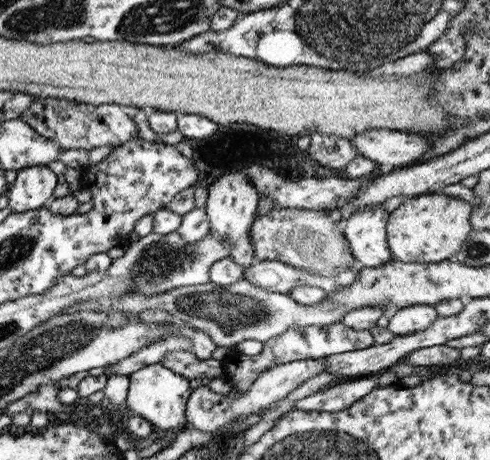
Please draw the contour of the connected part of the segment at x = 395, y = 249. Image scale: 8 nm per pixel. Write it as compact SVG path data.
M440 191L406 197L393 212L388 213L385 232L386 243L391 256L404 263L438 263L452 260L453 255L459 250L461 243L472 229L470 225L471 211L472 206L467 201L443 195Z

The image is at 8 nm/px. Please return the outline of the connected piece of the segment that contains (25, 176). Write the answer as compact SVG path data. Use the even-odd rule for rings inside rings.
M33 165L16 171L15 180L8 185L8 205L11 213L35 210L47 204L53 189L58 185L57 176L46 165Z

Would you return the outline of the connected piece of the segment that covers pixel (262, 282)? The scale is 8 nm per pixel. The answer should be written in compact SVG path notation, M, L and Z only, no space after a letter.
M261 260L243 268L242 277L253 286L271 292L287 292L291 287L314 286L329 293L337 287L351 284L359 271L344 271L333 277L319 277L276 260Z

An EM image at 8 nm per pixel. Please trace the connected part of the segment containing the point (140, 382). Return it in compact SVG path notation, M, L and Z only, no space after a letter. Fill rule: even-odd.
M160 363L146 364L142 369L132 372L128 377L129 390L126 392L126 405L144 418L152 427L176 434L189 426L184 415L185 403L191 390L189 380L171 372Z

